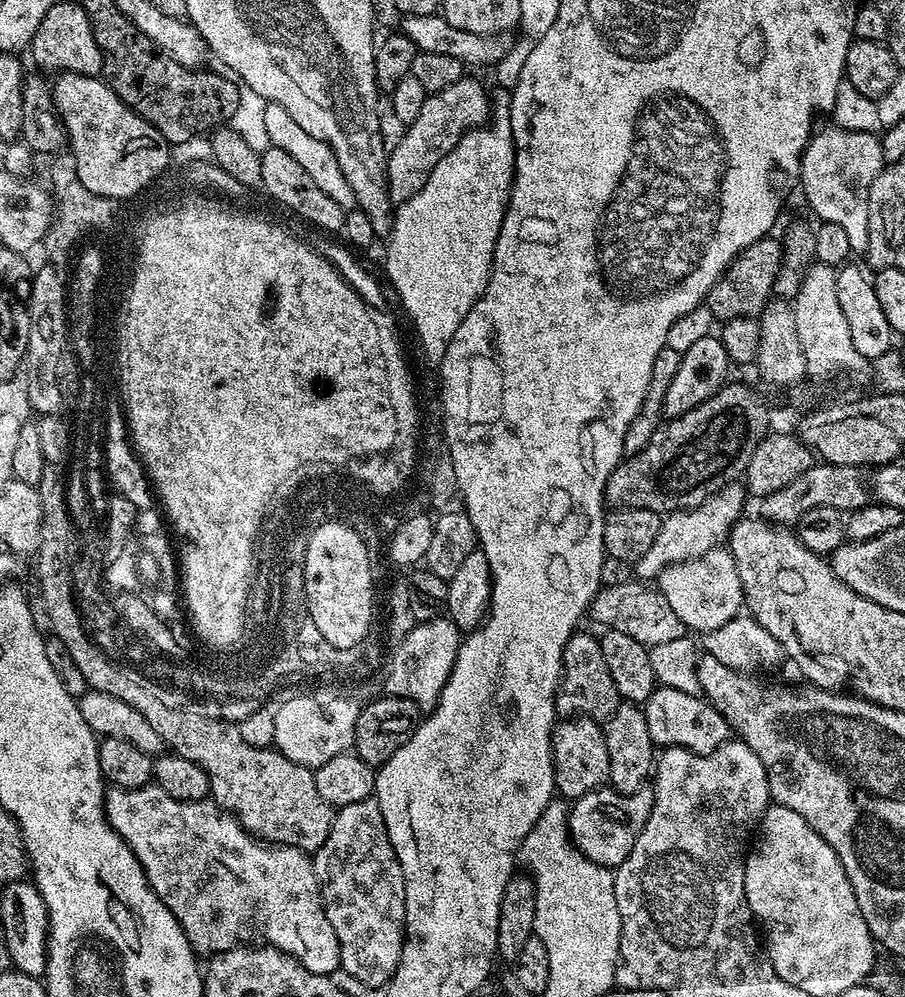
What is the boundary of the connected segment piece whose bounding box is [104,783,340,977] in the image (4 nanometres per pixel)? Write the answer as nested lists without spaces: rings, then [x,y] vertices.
[[[155,783],[147,784],[144,788],[139,788],[138,790],[130,790],[127,792],[125,788],[114,788],[109,787],[107,789],[105,798],[104,798],[104,815],[108,818],[109,826],[114,829],[118,835],[121,836],[123,840],[130,846],[130,850],[133,854],[138,858],[138,862],[142,866],[142,870],[146,874],[146,878],[148,879],[148,886],[152,889],[153,892],[156,893],[156,897],[162,901],[166,907],[170,909],[170,911],[174,914],[174,918],[180,923],[182,926],[182,930],[186,934],[186,938],[190,942],[190,946],[192,947],[192,951],[196,953],[197,957],[200,958],[211,958],[216,955],[217,952],[229,952],[231,948],[237,947],[241,943],[240,935],[243,934],[244,931],[247,930],[251,924],[257,924],[258,927],[264,928],[264,936],[269,945],[271,947],[277,948],[278,950],[282,950],[286,954],[290,954],[295,960],[300,963],[302,966],[306,966],[306,970],[310,970],[314,974],[318,974],[319,976],[327,976],[331,977],[333,975],[332,971],[337,971],[340,968],[340,947],[338,946],[338,934],[334,934],[334,926],[330,926],[330,918],[326,918],[326,910],[324,909],[324,903],[322,902],[322,898],[320,897],[320,883],[318,882],[318,878],[314,874],[314,866],[312,865],[312,856],[309,853],[303,852],[301,848],[288,848],[284,844],[269,844],[263,840],[258,840],[256,837],[250,835],[245,828],[243,828],[240,823],[236,821],[235,816],[230,812],[225,812],[223,808],[220,807],[219,804],[216,803],[215,800],[209,798],[207,800],[199,800],[198,802],[178,802],[178,798],[170,798],[170,794],[166,794],[166,790],[162,790],[161,788],[157,788]]]

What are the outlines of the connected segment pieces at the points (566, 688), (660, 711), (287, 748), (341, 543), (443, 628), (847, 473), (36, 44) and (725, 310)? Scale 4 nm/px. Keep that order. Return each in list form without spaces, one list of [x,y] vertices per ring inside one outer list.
[[[577,630],[566,642],[562,650],[560,663],[560,686],[556,693],[556,714],[560,718],[588,716],[590,719],[603,722],[618,710],[621,698],[614,678],[610,678],[610,669],[606,667],[606,658],[602,658],[600,641],[588,632]]]
[[[658,686],[642,707],[653,745],[661,749],[685,748],[705,756],[718,746],[728,743],[730,739],[726,718],[722,718],[722,714],[718,714],[715,706],[709,704],[703,695],[691,696],[682,690]]]
[[[292,696],[281,708],[275,709],[274,738],[276,743],[274,747],[286,758],[290,758],[290,762],[298,762],[313,770],[320,768],[326,762],[330,762],[330,758],[349,751],[353,747],[354,726],[360,709],[359,703],[355,704],[354,701],[347,700],[344,696],[332,696],[329,700],[319,700],[316,696]]]
[[[332,520],[312,530],[302,561],[307,619],[318,626],[318,634],[322,634],[330,646],[356,648],[369,639],[368,631],[372,628],[372,566],[374,560],[368,556],[362,538],[348,523]]]
[[[448,618],[417,623],[400,644],[391,649],[392,661],[388,664],[383,691],[389,696],[405,696],[421,706],[435,705],[454,670],[461,639],[462,632]]]
[[[813,463],[806,474],[798,474],[790,486],[782,486],[782,490],[774,490],[774,494],[763,497],[759,501],[759,515],[769,524],[795,526],[806,514],[806,510],[814,510],[814,506],[834,506],[840,512],[851,514],[870,503],[870,488],[862,477],[861,469],[842,466],[841,464]]]
[[[62,2],[58,6],[50,6],[46,10],[46,18],[38,26],[30,45],[32,60],[45,73],[77,72],[83,76],[99,77],[104,70],[104,59],[100,53],[98,42],[94,38],[94,30],[90,26],[90,18],[79,2]]]
[[[765,238],[746,246],[733,260],[732,265],[720,275],[720,280],[710,290],[706,307],[710,310],[713,321],[723,322],[734,318],[759,317],[773,299],[772,287],[774,278],[778,278],[778,270],[782,262],[781,241]]]

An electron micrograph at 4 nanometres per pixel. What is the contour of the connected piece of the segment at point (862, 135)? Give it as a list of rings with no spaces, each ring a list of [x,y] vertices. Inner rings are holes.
[[[835,126],[819,132],[820,129],[809,139],[800,158],[799,187],[804,187],[804,196],[808,199],[813,214],[817,216],[817,221],[842,226],[853,253],[867,253],[868,239],[872,237],[868,213],[870,186],[874,186],[872,173],[885,163],[880,136],[875,132],[855,132]],[[848,172],[852,176],[866,175],[865,180],[851,180]]]

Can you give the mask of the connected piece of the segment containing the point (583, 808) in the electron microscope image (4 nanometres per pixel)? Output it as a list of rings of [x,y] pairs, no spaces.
[[[605,786],[578,797],[571,805],[568,818],[568,831],[575,847],[586,859],[604,868],[619,868],[622,862],[626,862],[630,850],[634,850],[634,842],[638,842],[638,834],[642,834],[646,818],[650,818],[655,797],[655,791],[648,786],[625,796],[611,786]]]

